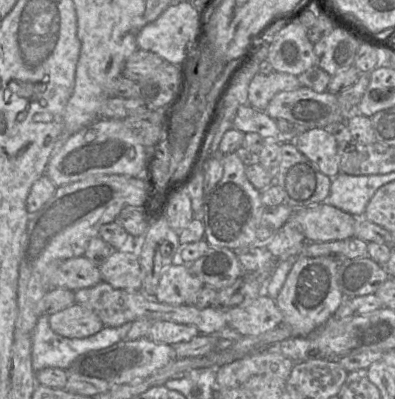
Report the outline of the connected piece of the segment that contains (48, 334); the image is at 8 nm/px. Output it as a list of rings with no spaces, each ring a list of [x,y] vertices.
[[[41,314],[32,333],[31,360],[32,368],[35,373],[47,367],[67,369],[80,355],[89,351],[101,350],[110,347],[126,339],[127,333],[133,323],[127,322],[118,327],[104,326],[96,334],[85,338],[66,338],[58,335],[51,329],[49,316],[50,315]]]

